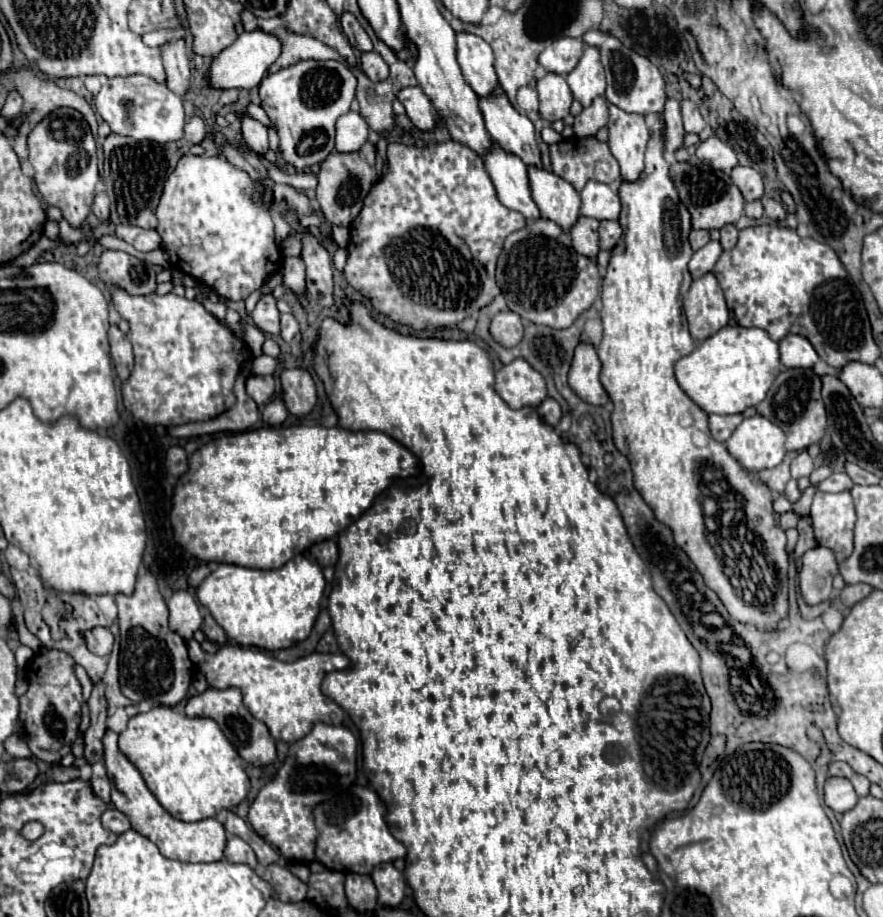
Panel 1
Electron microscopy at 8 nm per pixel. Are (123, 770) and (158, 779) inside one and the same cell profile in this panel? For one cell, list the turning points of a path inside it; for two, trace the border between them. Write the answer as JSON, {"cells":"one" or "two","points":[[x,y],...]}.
{"cells":"two","points":[[118,735],[119,750],[139,770],[143,780],[145,780],[145,784],[148,784],[149,790],[157,798],[159,804],[173,816]]}

